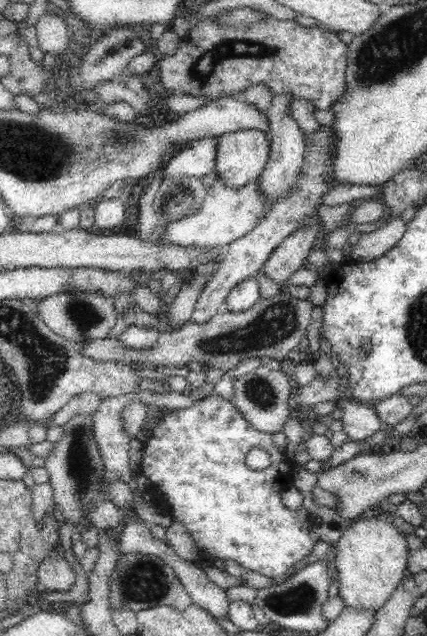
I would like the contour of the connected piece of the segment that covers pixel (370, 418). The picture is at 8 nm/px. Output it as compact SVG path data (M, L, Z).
M349 399L337 401L337 407L344 412L341 419L343 431L348 434L350 441L368 438L385 428L384 423L371 409L371 405L362 405Z

